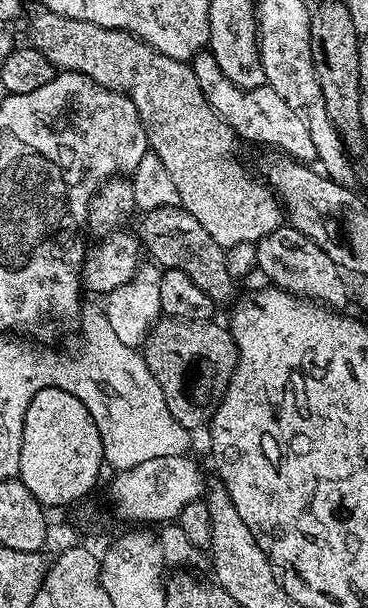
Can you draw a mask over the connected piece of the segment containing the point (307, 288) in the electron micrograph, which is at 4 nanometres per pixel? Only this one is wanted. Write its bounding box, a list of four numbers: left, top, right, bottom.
[255,224,348,312]

